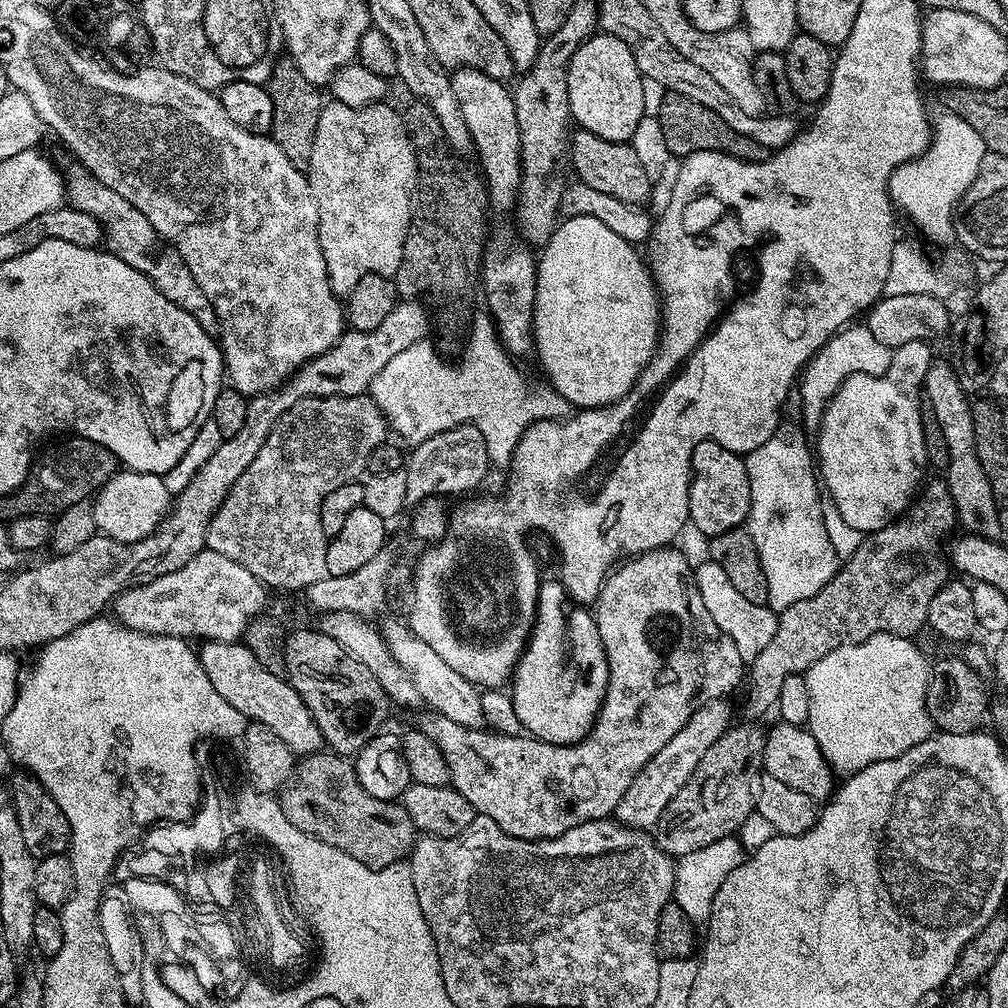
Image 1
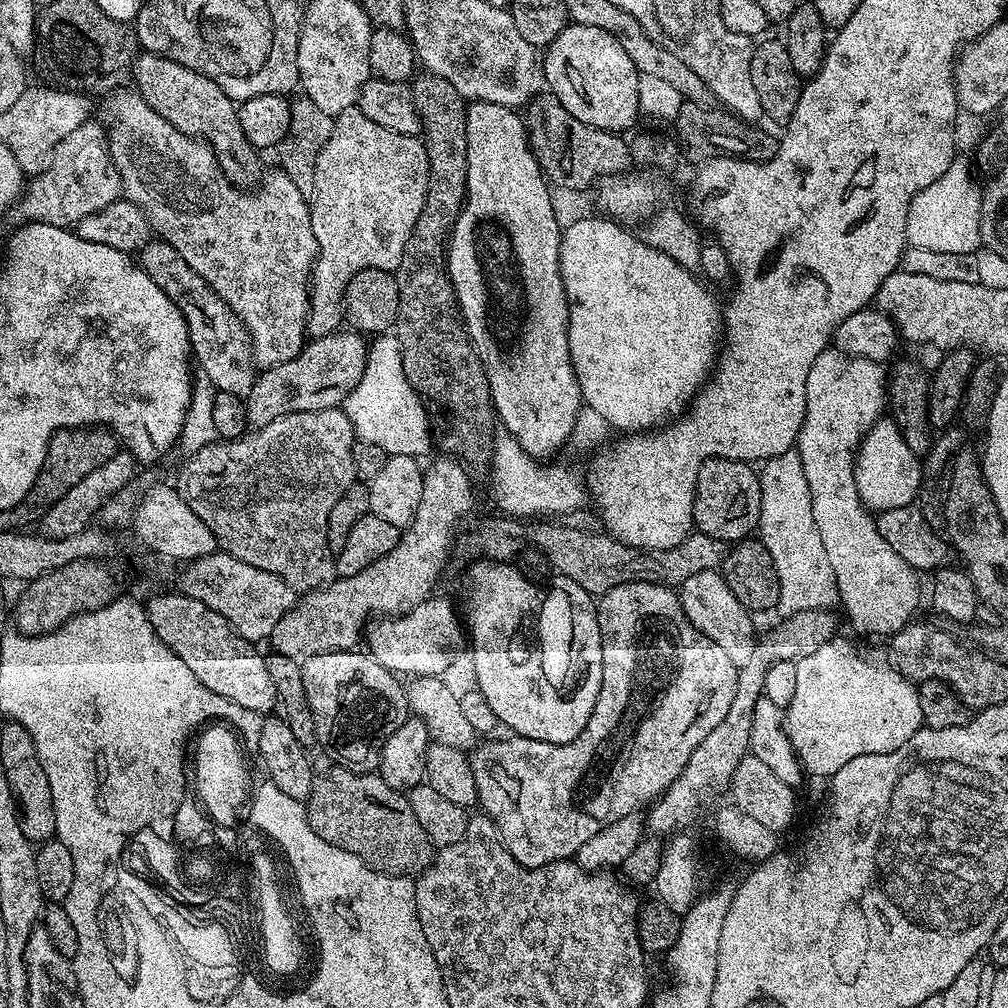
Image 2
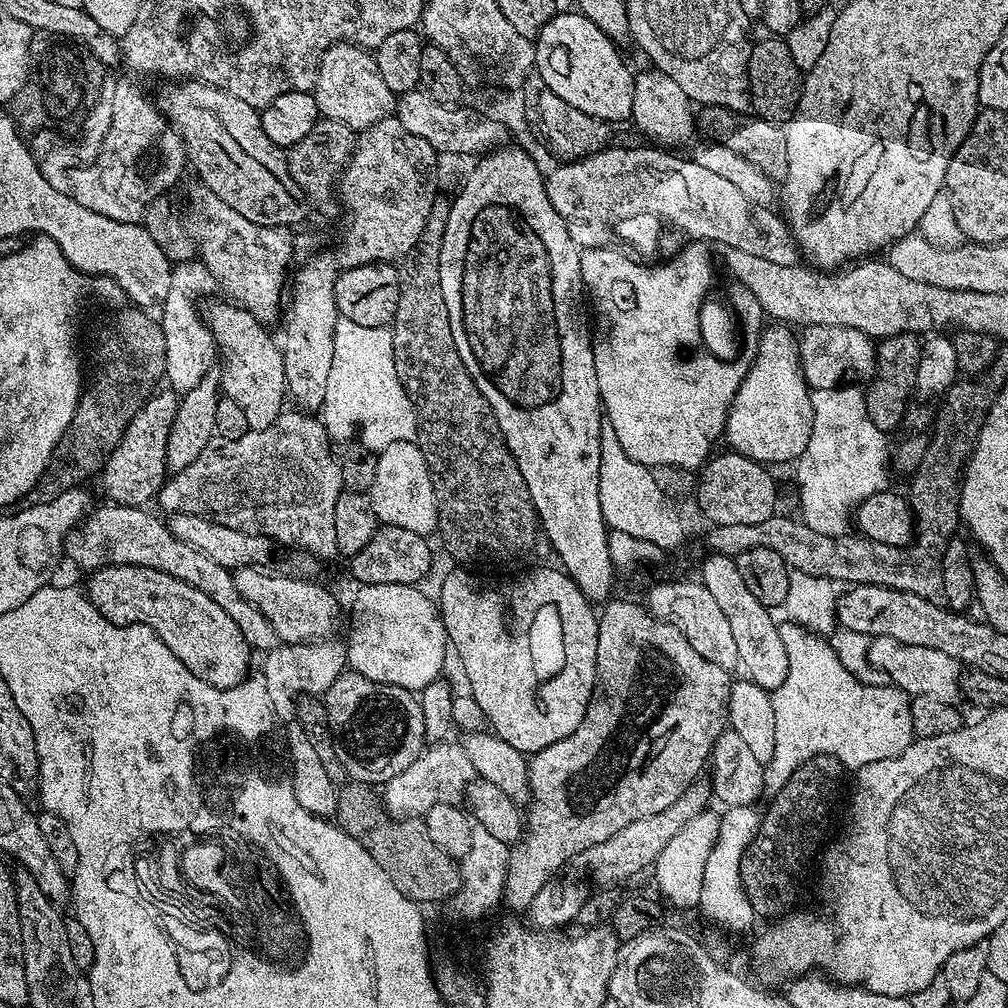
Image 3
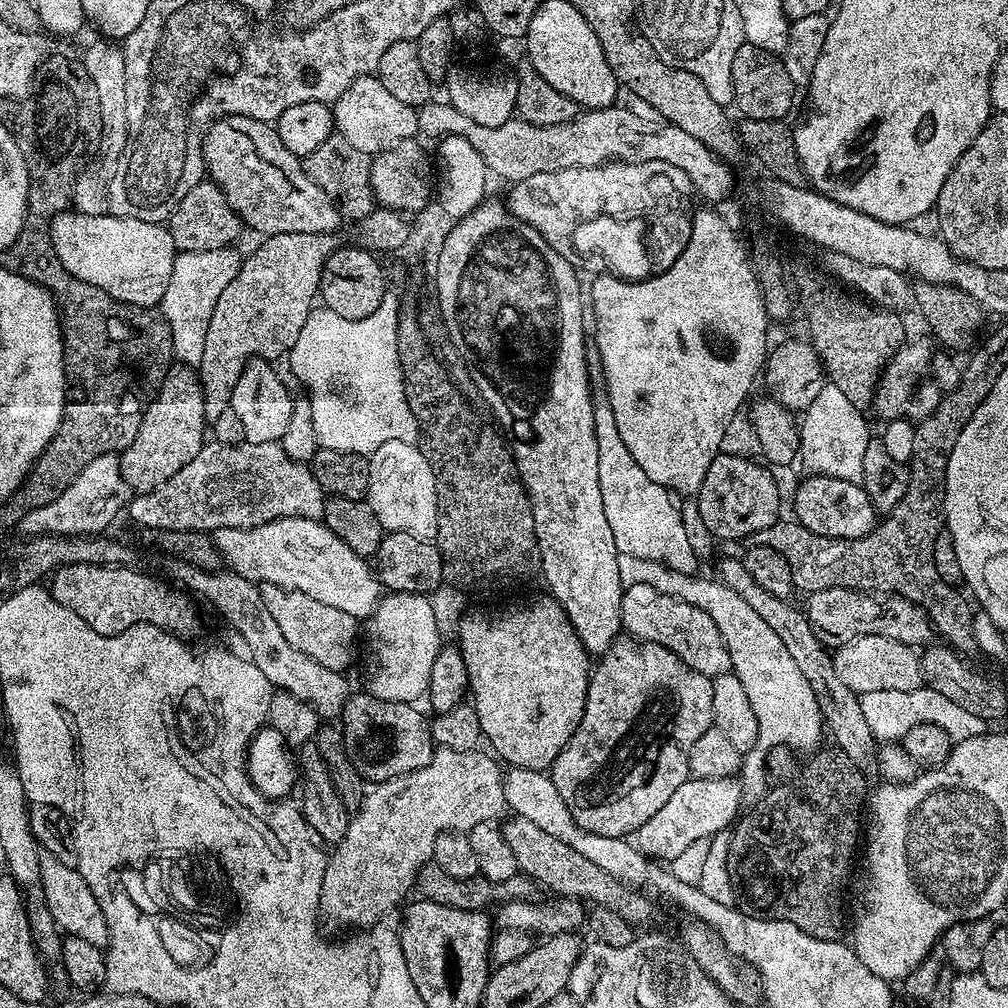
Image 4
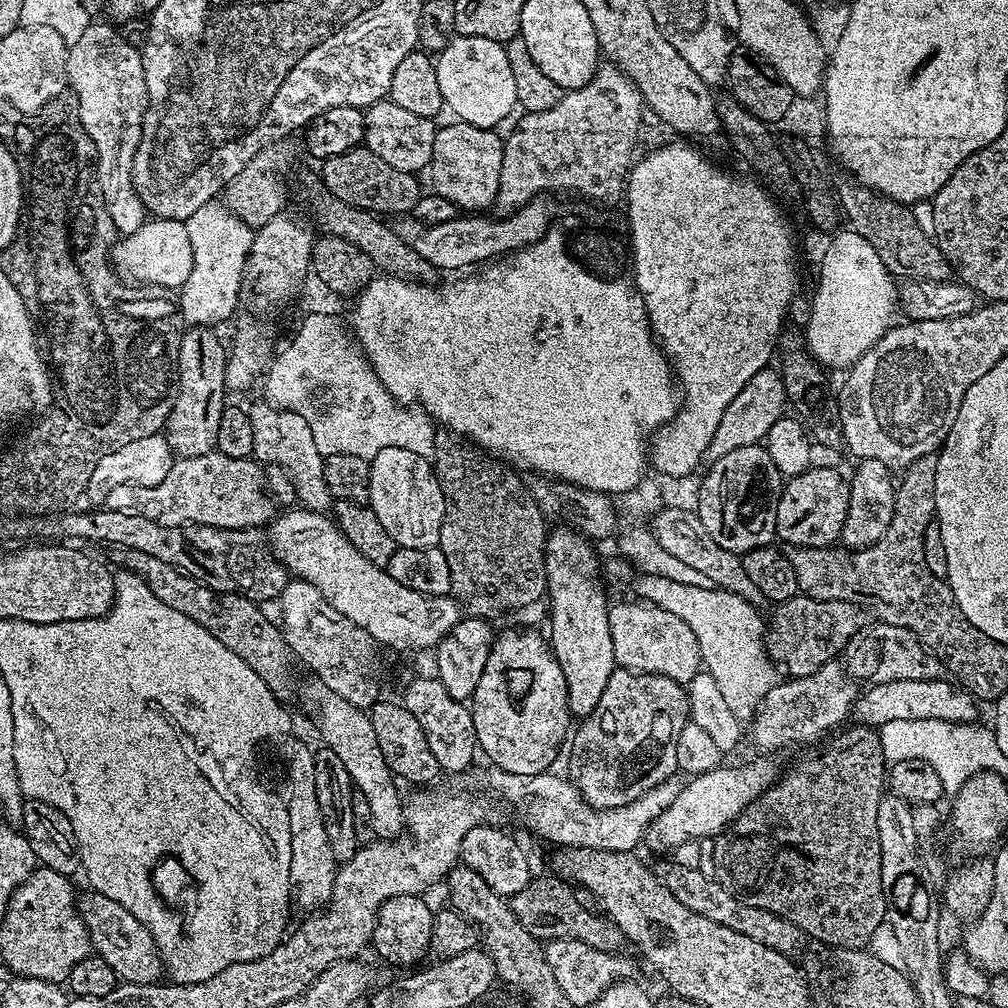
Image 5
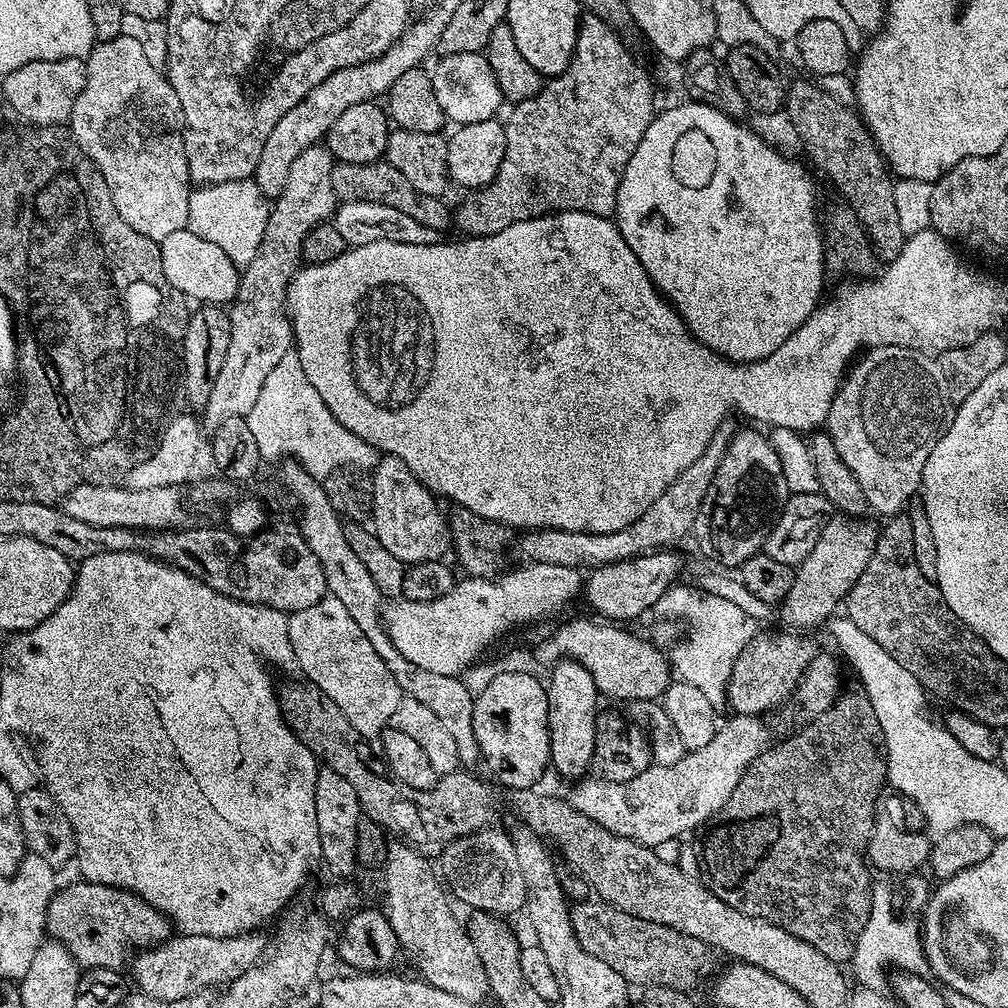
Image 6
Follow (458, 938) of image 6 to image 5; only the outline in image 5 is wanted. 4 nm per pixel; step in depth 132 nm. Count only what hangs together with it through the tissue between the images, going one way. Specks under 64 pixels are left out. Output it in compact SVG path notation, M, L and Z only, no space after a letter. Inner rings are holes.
M308 678L304 685L299 685L298 700L304 707L306 715L312 719L314 727L320 731L323 743L338 758L342 758L342 766L352 779L352 787L359 795L370 802L370 815L374 817L374 830L377 837L396 838L405 831L404 806L405 801L400 800L400 788L397 777L393 776L390 766L386 766L386 758L382 758L382 749L378 746L378 738L374 734L371 715L365 709L354 706L342 698L342 694L334 694L330 686L320 680Z

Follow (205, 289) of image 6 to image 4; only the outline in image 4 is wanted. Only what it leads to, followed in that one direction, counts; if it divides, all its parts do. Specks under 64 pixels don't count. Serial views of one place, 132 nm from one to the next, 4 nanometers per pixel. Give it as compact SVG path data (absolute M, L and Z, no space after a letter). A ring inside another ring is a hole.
M79 210L63 211L58 216L58 224L59 222L60 229L56 228L51 237L52 247L60 258L60 265L72 276L87 284L98 286L115 300L121 300L123 304L136 304L140 308L150 308L163 301L177 254L169 229L163 223L155 224L115 214L91 216Z

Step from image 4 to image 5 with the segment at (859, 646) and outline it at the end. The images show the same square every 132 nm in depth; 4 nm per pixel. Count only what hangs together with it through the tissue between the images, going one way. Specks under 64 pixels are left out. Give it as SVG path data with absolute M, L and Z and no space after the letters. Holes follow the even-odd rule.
M828 663L806 677L781 679L765 694L750 724L752 740L764 751L761 753L772 754L775 748L784 748L787 744L806 744L818 739L823 732L839 729L845 723L843 720L849 719L858 690L838 663Z

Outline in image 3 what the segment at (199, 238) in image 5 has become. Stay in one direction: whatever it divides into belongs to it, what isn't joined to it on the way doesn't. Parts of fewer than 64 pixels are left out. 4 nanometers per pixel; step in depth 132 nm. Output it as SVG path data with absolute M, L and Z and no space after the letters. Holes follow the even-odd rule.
M199 259L177 263L172 270L170 294L166 294L158 319L166 338L166 366L164 375L167 383L177 393L185 394L202 381L203 375L214 368L217 359L216 343L210 330L204 325L201 309L196 309L192 296L204 296L207 292L217 291L218 285L210 270Z

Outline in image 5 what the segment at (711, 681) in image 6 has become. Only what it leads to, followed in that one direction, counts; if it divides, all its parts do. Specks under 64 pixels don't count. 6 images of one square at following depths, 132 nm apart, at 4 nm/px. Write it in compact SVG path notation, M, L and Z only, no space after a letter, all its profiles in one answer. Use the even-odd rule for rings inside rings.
M641 575L635 581L634 588L640 591L637 593L649 604L656 604L662 610L668 610L670 614L682 618L682 622L686 622L686 626L694 630L694 638L698 638L703 667L714 678L714 682L718 682L725 701L730 706L730 710L734 710L737 718L742 722L751 721L762 698L778 682L777 665L769 659L765 651L766 620L756 613L759 612L757 605L746 602L738 594L730 594L721 588L702 590L699 586L686 586L683 582L673 582L670 578L657 576Z

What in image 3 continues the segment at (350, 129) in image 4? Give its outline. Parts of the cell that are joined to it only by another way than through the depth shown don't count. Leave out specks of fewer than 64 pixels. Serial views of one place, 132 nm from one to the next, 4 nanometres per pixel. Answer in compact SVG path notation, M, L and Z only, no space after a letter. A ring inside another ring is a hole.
M347 42L331 44L320 55L314 95L323 119L342 122L353 130L374 126L374 122L391 116L394 112L394 93L388 89L386 82L382 82L375 55L367 48Z

